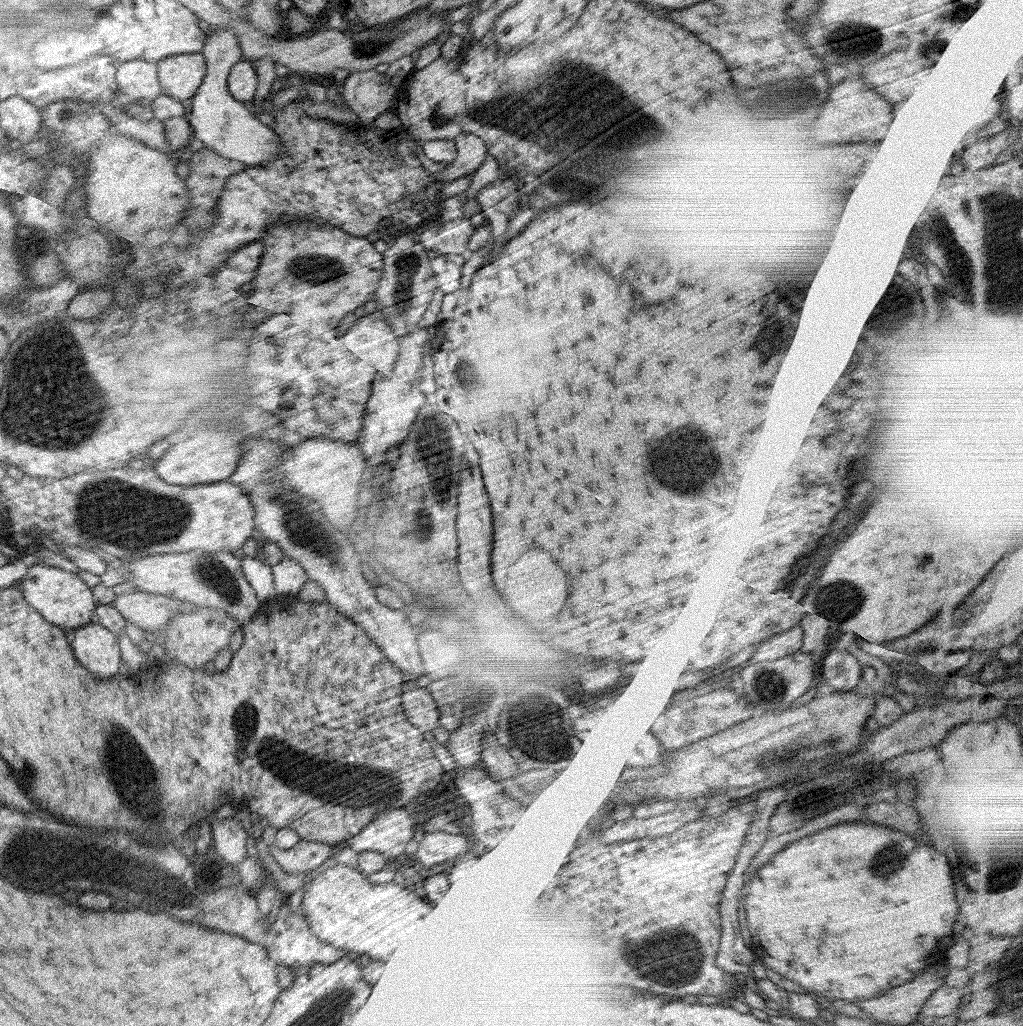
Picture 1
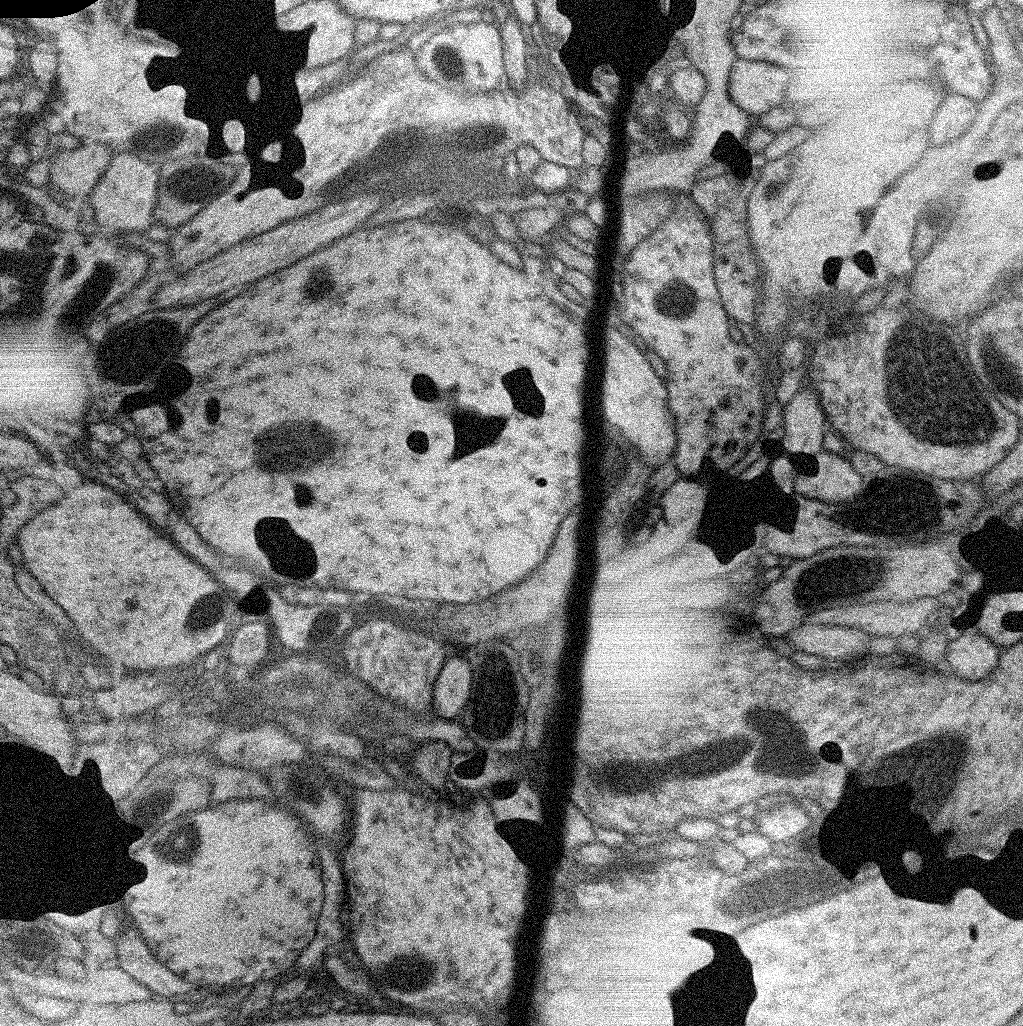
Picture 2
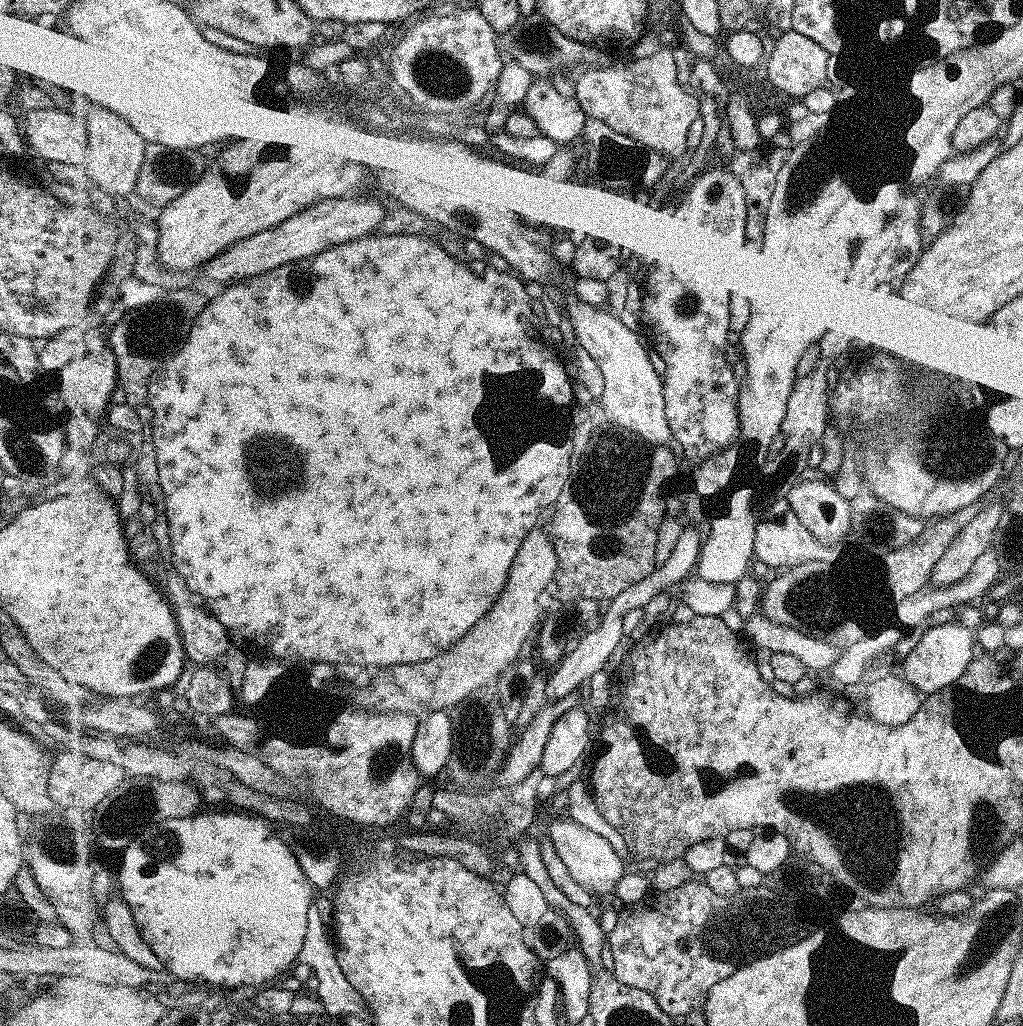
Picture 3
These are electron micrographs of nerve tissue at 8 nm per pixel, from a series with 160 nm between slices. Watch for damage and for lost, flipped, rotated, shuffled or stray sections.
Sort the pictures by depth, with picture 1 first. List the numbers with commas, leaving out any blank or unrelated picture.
1, 2, 3

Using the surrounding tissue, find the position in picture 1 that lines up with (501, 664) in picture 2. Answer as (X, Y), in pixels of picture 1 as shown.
(533, 699)

